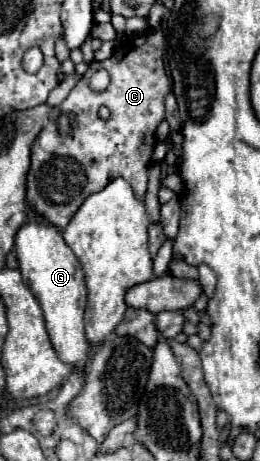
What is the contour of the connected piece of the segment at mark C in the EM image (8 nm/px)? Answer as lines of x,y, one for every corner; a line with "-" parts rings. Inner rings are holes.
159,28
145,36
137,36
127,46
127,52
119,50
105,62
91,62
89,70
83,74
79,84
69,92
69,96
59,106
51,108
49,124
47,128
41,130
31,150
31,170
27,176
27,202
59,230
63,230
71,222
73,214
79,210
79,206
87,196
103,190
103,186
107,186
107,182
115,178
125,178
131,184
135,198
139,200
145,198
147,168
155,148
153,134
159,122
165,118
165,96
171,92
171,78
167,76
163,54
165,54
165,38
-
99,68
105,68
109,72
111,84
105,92
91,92
89,78
-
99,106
107,106
111,110
109,120
99,118
97,114

